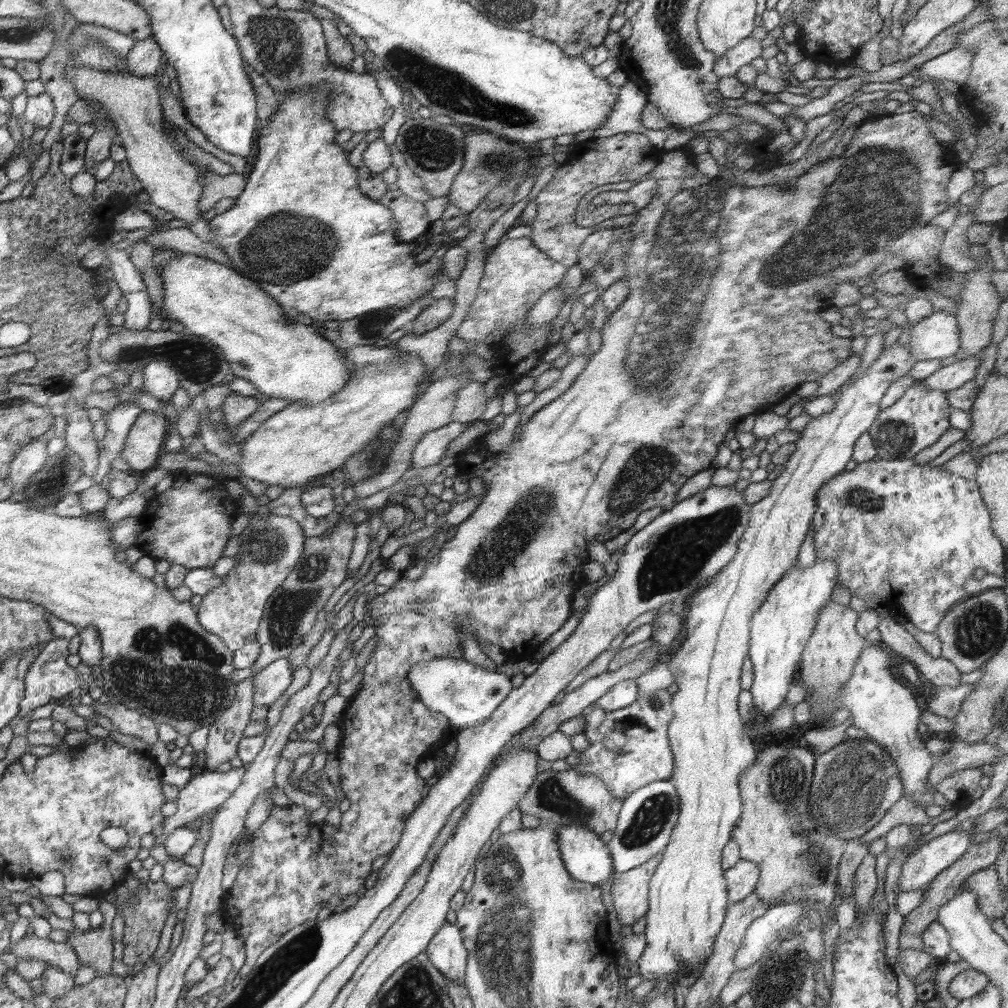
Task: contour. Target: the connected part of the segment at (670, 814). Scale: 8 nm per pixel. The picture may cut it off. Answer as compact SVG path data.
M671 779L651 782L623 800L619 828L616 828L614 837L607 843L616 868L615 876L622 875L623 872L628 872L659 854L664 854L672 829L678 821L679 806L675 782Z

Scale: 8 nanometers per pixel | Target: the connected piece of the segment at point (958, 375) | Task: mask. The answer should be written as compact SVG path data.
M978 353L948 366L943 366L934 374L921 379L921 382L929 390L951 391L960 388L960 386L975 378L976 369L980 366L981 356L982 354Z

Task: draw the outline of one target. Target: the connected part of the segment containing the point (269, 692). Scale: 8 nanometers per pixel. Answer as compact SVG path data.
M288 657L275 660L258 672L254 678L254 705L273 705L290 686L293 673Z

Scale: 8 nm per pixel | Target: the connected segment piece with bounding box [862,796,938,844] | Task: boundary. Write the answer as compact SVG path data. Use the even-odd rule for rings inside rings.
M904 796L899 800L891 810L888 811L887 816L884 816L878 824L876 824L868 833L862 836L862 842L868 843L876 840L876 838L884 837L896 826L907 824L938 824L925 814L923 806L917 806L913 800Z

